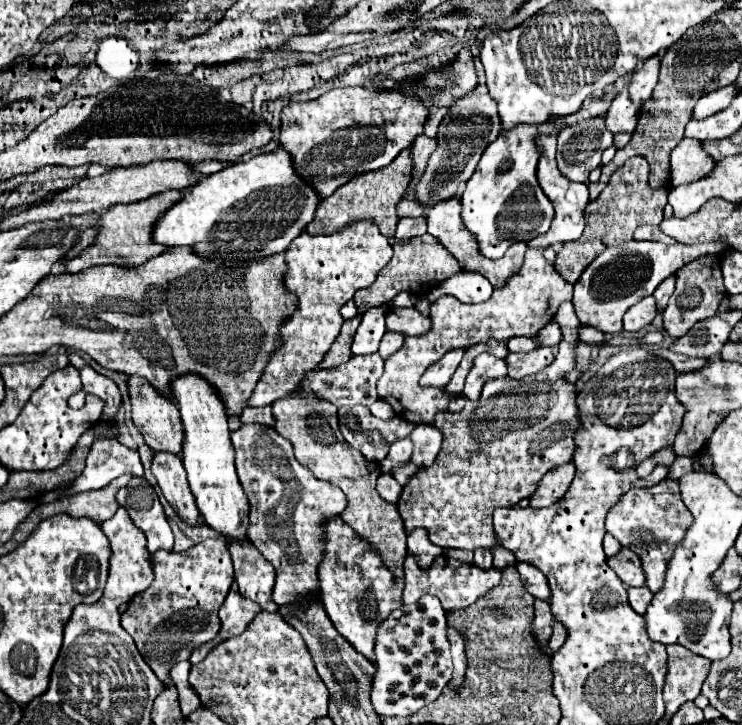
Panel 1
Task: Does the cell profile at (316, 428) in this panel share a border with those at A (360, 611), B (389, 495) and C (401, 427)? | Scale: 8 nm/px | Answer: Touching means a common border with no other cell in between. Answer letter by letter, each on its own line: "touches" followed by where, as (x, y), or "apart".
A: touches (356, 531)
B: touches (379, 492)
C: touches (349, 444)

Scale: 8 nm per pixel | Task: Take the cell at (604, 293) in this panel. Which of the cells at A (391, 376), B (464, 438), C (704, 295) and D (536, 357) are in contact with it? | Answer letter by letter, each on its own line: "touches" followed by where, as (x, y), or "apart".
A: touches (572, 292)
B: touches (576, 313)
C: touches (696, 259)
D: apart

